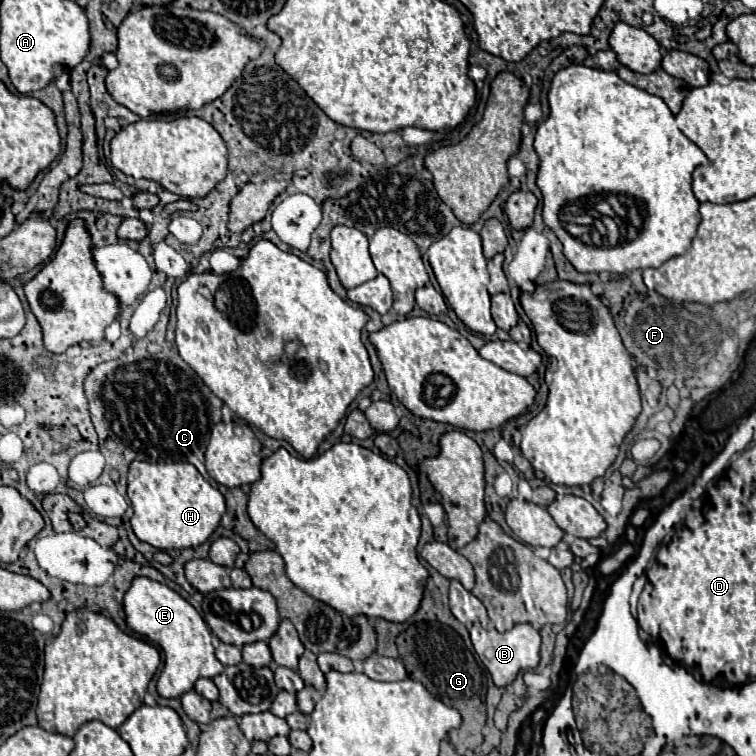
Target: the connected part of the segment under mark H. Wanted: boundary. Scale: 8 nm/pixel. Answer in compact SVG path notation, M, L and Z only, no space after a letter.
M134 460L128 472L128 498L134 508L134 516L130 518L134 534L152 544L158 550L172 548L194 548L208 540L208 536L218 528L220 518L224 514L224 496L218 488L214 488L204 476L188 462L172 462L172 464L148 464Z

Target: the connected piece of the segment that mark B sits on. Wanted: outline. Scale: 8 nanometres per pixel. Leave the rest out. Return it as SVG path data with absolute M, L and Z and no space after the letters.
M472 624L470 638L472 638L476 654L480 656L482 664L488 668L496 686L512 684L520 670L532 670L540 662L542 636L530 624L518 624L516 628L512 628L510 632L504 632L504 634L500 634L496 628L482 628L480 624Z

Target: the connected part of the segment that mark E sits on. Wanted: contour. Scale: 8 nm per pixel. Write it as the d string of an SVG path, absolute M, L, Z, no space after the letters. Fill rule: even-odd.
M136 576L124 596L124 610L128 626L148 642L158 644L164 652L164 668L156 684L160 696L180 698L184 692L194 688L194 682L198 678L214 678L224 670L214 654L212 632L208 624L192 604L188 604L166 584L160 584L146 576Z

